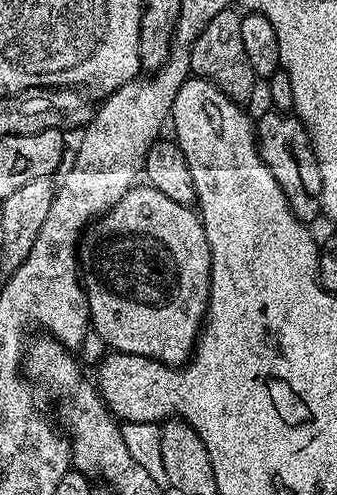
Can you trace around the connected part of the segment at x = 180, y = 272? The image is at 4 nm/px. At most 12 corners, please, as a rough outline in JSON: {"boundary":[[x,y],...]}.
{"boundary":[[135,184],[82,234],[107,350],[175,367],[206,320],[202,218]]}

